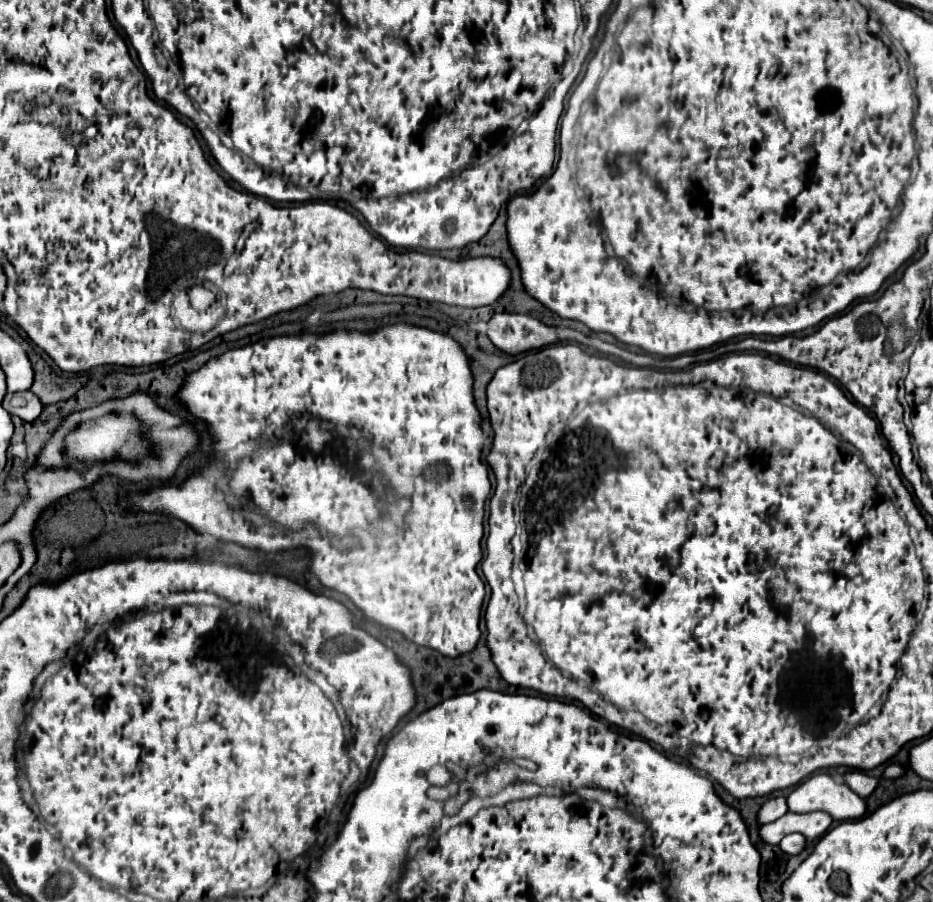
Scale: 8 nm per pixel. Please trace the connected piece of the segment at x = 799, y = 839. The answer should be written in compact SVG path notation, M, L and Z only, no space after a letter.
M792 834L784 837L778 844L784 854L800 854L806 845L806 839L802 835Z

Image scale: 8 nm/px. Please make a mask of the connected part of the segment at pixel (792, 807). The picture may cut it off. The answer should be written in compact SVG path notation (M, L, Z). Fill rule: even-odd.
M814 774L814 776L810 776L806 782L798 784L790 792L788 810L794 812L794 814L812 812L812 810L824 810L834 820L856 820L856 818L862 818L866 814L867 805L865 799L862 799L858 794L854 794L852 790L848 790L844 784L834 782L828 774Z

